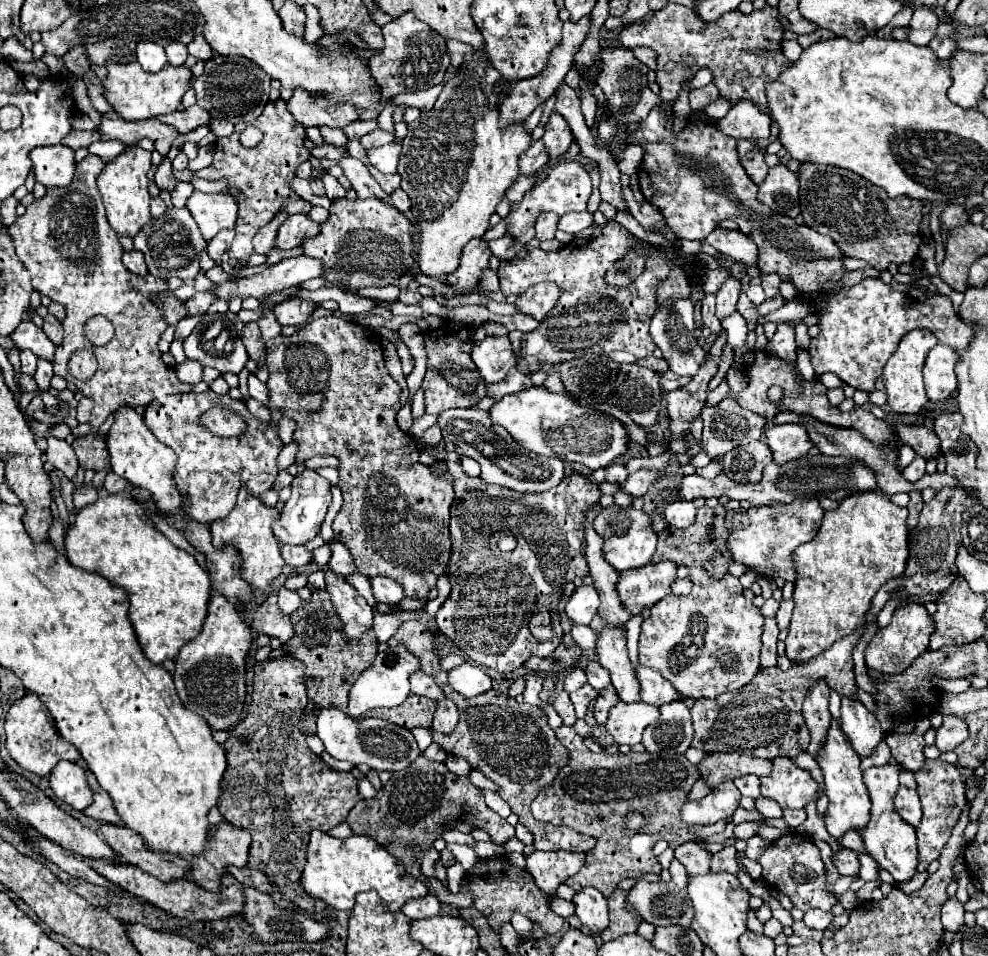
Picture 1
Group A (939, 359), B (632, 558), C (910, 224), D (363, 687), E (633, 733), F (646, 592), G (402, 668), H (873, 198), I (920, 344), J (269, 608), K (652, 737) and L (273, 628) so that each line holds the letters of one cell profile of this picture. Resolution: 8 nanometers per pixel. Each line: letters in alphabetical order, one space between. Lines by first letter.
A
B
C H
D G
E
F
I
J L
K

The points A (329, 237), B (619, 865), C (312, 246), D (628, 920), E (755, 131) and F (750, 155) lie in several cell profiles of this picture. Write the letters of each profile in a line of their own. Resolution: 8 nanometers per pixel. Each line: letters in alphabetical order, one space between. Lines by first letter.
A C
B
D
E
F

